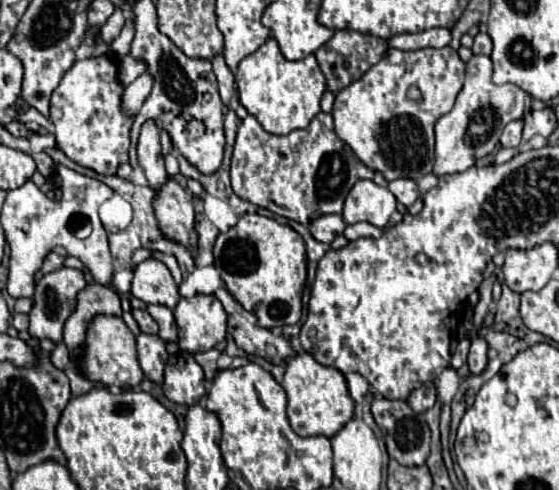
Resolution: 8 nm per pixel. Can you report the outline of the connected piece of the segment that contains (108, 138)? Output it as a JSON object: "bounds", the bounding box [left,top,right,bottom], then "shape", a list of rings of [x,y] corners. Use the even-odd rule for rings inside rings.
{"bounds":[51,56,133,174],"shape":[[[109,56],[99,58],[85,58],[77,60],[63,76],[59,86],[51,96],[51,122],[55,124],[55,138],[57,148],[63,150],[73,162],[91,168],[99,174],[115,174],[117,166],[127,162],[129,150],[129,130],[133,120],[121,112],[121,94],[123,86],[117,80],[117,62]]]}

